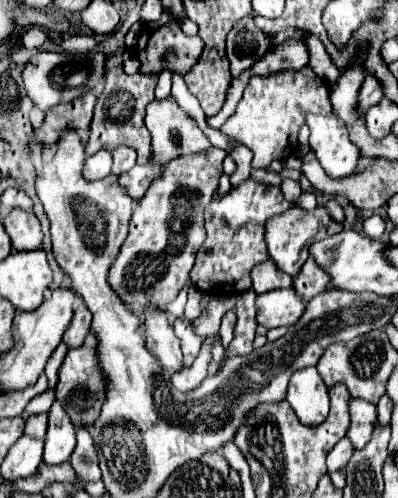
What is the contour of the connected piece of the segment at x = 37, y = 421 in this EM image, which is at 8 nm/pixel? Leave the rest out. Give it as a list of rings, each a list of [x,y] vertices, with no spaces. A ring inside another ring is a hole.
[[[36,414],[26,420],[26,430],[24,434],[30,434],[34,438],[44,438],[46,436],[46,426],[48,426],[48,414]]]

